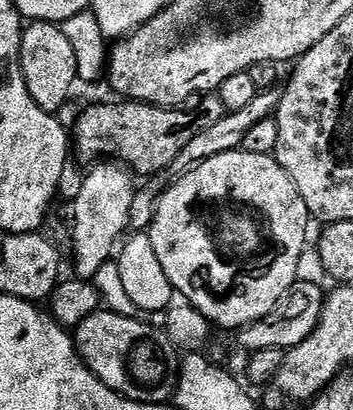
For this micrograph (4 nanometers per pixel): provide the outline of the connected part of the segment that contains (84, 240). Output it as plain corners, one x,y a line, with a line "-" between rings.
99,161
89,168
88,174
83,181
83,188
80,197
72,203
74,209
74,271
73,274
79,279
93,280
97,270
105,262
112,259
116,248
119,246
122,234
127,234
130,226
129,210
136,192
134,185
135,176
121,162
118,161

